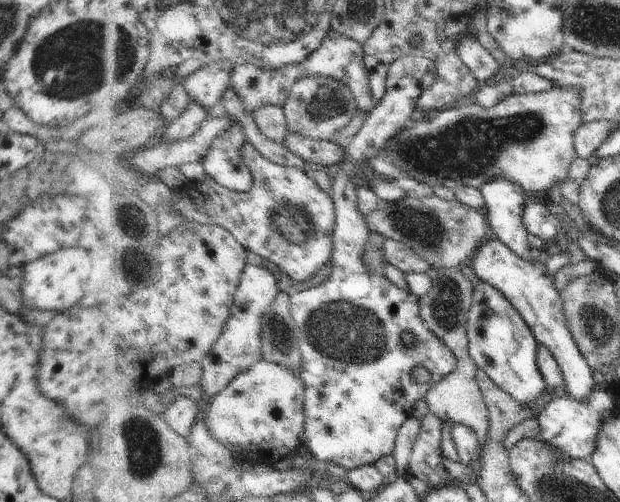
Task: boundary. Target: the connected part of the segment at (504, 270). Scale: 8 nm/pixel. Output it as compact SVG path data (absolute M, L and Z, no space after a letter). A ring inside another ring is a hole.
M499 239L483 243L475 253L478 256L473 260L473 267L477 275L493 282L493 285L502 289L510 297L510 300L524 315L525 321L528 321L533 328L540 343L547 344L551 350L564 373L561 390L578 402L589 402L590 394L597 385L593 380L593 369L569 331L563 308L564 300L554 284L555 277L549 275L545 258L530 260L521 257L519 252Z

